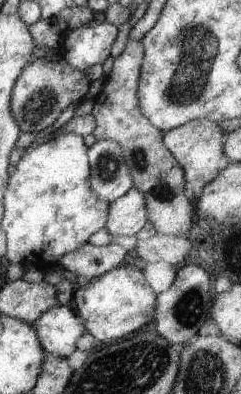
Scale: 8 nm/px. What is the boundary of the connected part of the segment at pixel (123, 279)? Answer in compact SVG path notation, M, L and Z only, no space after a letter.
M140 265L116 267L96 279L92 279L84 287L74 287L72 303L76 307L76 315L82 319L86 333L90 333L100 343L112 343L122 339L124 335L138 331L146 323L154 321L156 309L156 293L144 281Z

